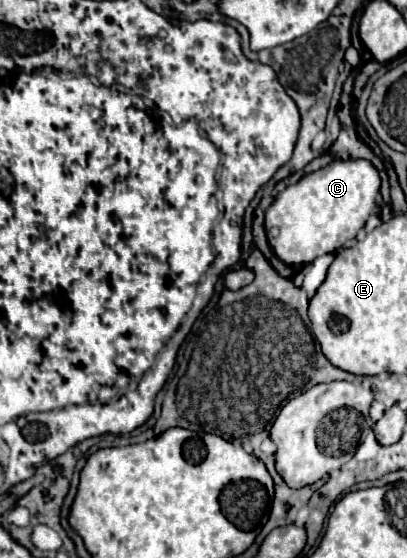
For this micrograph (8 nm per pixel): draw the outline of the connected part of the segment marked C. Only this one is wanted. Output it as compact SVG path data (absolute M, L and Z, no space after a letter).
M354 158L334 160L328 166L306 174L296 184L284 188L276 196L272 206L266 210L264 226L266 226L268 242L274 250L274 254L282 262L288 262L290 266L304 266L322 254L330 254L330 252L344 248L346 242L352 242L356 238L356 234L360 232L360 228L366 224L368 216L374 210L374 204L376 204L374 198L378 196L378 192L380 192L380 174L372 166L370 160L362 160L362 158L358 158L358 160L354 160Z

